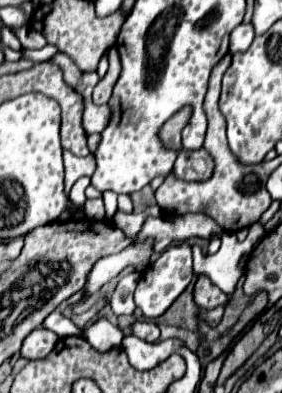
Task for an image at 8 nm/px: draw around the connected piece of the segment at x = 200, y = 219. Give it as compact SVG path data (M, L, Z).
M197 212L197 214L175 216L173 220L147 218L139 236L152 236L154 239L153 251L161 253L175 240L183 242L183 240L195 238L195 236L197 238L213 238L221 232L223 230L211 216Z

